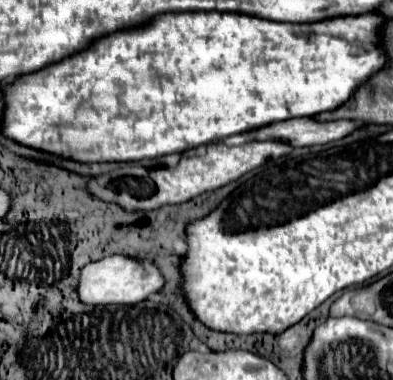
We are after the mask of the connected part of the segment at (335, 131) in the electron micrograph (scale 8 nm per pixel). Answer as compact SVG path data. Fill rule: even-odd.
M299 117L291 121L279 121L275 125L265 125L263 129L253 131L255 139L273 139L287 141L291 147L307 147L307 145L323 145L331 141L339 141L361 125L357 121L317 121L311 117Z

